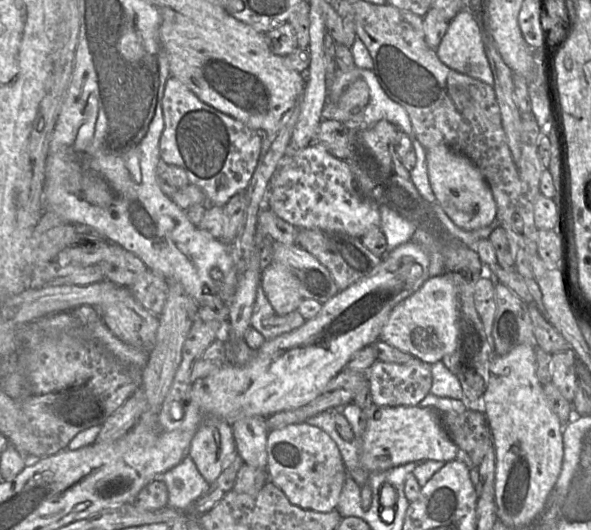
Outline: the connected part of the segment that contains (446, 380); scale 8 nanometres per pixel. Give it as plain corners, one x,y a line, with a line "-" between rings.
438,361
431,365
432,386
431,393
438,397
459,399
466,409
484,412
485,406
483,396
476,401
470,401
463,394
463,390
458,378
443,364

